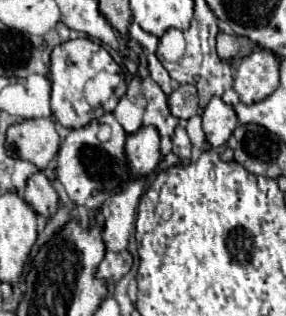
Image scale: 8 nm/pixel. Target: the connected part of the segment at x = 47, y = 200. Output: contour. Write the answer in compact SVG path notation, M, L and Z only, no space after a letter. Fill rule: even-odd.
M35 171L27 179L25 195L23 197L33 207L33 211L39 213L39 215L43 215L45 219L49 219L57 211L57 203L59 203L57 191L53 189L53 185L49 183L49 179L41 171Z

